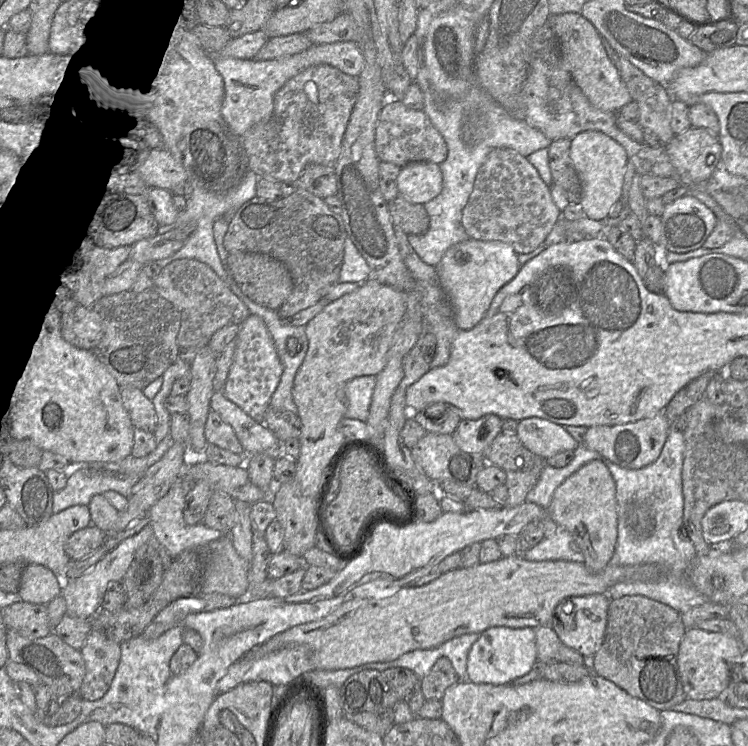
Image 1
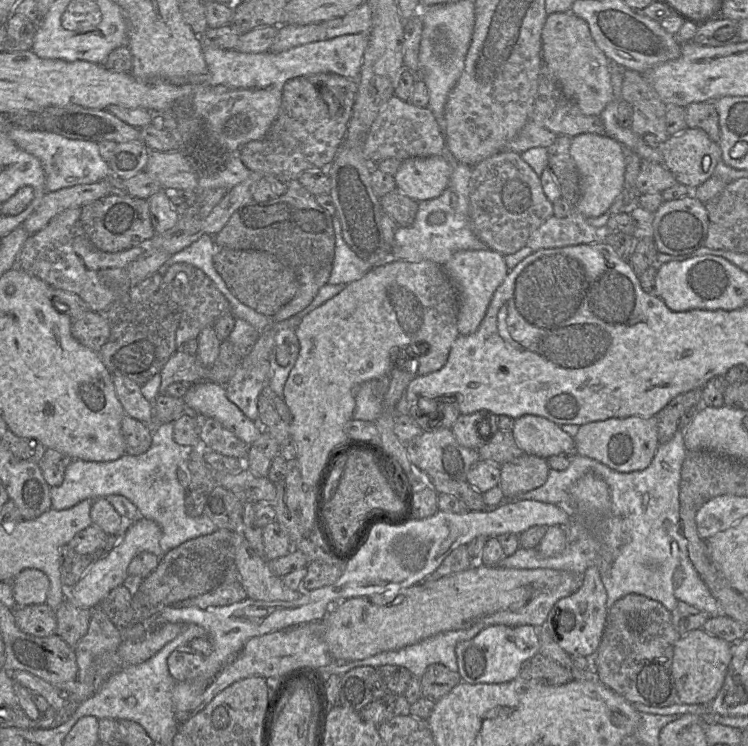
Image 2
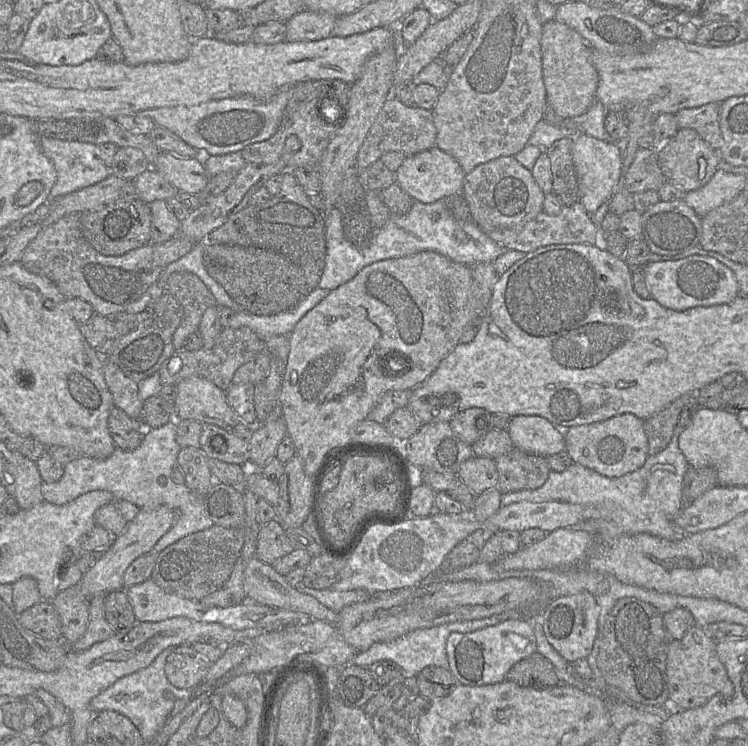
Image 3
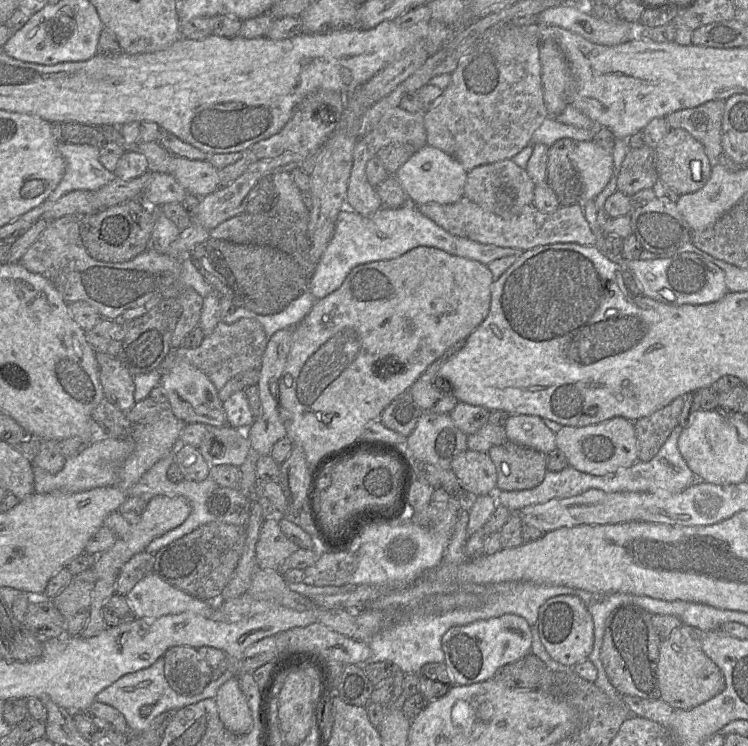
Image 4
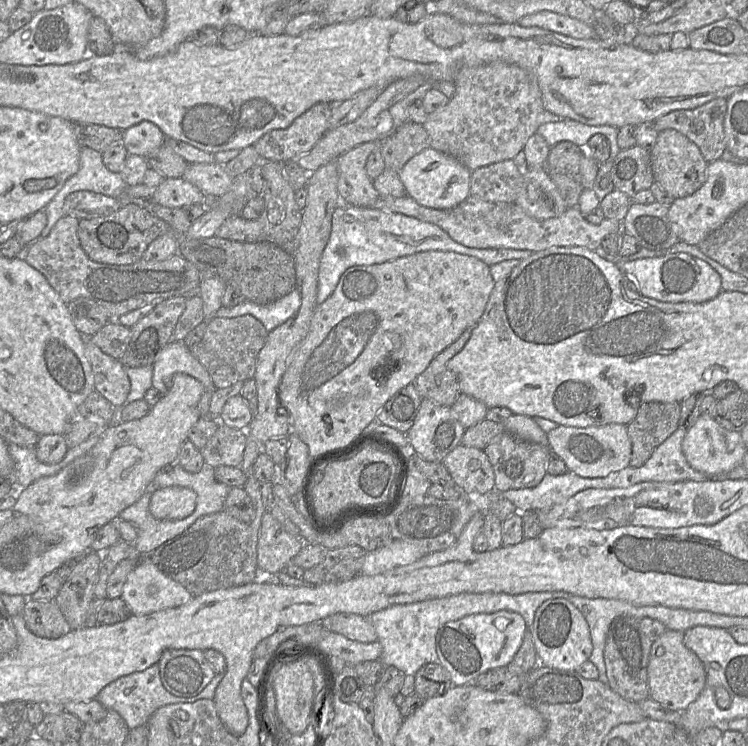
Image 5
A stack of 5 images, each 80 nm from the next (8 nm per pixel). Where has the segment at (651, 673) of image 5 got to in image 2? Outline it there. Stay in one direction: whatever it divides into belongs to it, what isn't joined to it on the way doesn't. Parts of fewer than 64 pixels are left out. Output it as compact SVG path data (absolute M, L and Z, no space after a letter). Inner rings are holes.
M703 628L692 630L682 636L674 646L672 661L672 674L679 703L709 705L724 684L731 658L731 644L710 635Z

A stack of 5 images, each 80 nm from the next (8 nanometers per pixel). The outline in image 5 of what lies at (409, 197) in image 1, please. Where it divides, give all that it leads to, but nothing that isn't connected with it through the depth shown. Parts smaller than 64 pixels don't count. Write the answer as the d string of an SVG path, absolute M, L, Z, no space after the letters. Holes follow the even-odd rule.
M429 147L412 157L398 172L406 189L406 196L432 209L451 209L470 196L471 173L457 159Z

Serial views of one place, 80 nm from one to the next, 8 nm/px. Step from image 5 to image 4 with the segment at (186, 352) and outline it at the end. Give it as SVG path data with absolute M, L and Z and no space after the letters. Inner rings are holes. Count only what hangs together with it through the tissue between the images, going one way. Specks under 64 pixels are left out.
M186 360L177 362L168 372L162 374L160 385L166 390L168 401L176 417L185 423L201 422L214 426L227 425L223 402L210 378Z

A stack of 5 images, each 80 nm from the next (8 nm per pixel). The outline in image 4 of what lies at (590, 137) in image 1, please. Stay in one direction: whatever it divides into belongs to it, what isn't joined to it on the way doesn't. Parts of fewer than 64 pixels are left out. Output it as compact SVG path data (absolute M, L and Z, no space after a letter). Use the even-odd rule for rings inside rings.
M592 140L576 142L572 161L581 181L579 203L595 200L613 175L612 152L604 150Z

